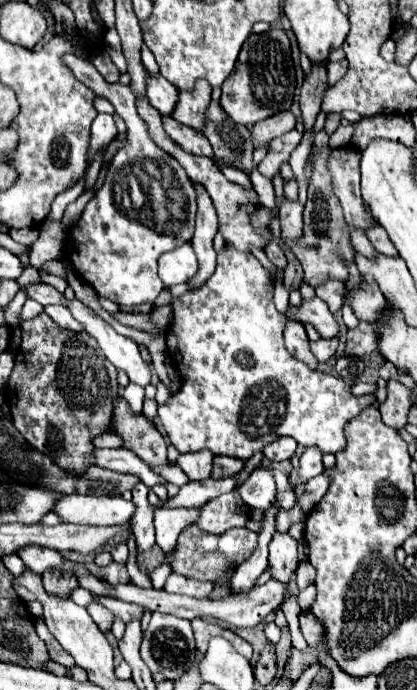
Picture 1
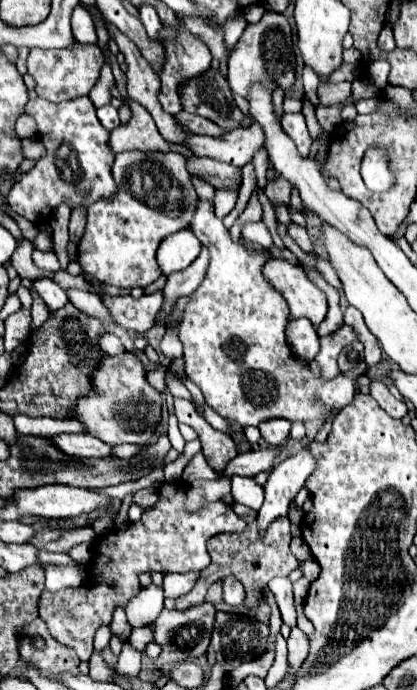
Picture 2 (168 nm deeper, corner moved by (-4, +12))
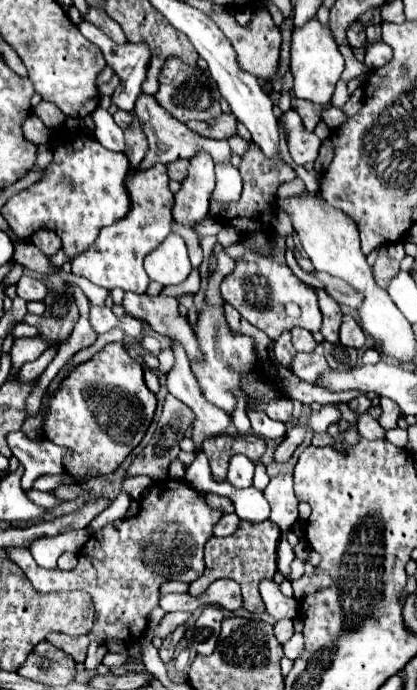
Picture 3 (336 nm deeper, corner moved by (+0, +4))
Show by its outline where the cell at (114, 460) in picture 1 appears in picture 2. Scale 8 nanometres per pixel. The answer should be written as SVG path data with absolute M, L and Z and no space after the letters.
M59 434L51 438L63 452L81 458L107 458L113 454L113 446L101 442L91 434Z

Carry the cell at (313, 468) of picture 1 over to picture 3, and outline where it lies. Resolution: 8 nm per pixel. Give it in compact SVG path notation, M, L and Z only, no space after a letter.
M285 474L273 478L263 494L271 506L269 520L273 524L280 524L282 534L286 534L285 530L289 530L299 518L297 498L293 494L293 476Z

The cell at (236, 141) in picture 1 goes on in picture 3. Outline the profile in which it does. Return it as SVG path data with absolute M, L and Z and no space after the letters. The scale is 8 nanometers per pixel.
M169 56L165 60L161 72L159 72L159 90L157 90L157 104L163 106L173 118L179 122L189 122L189 120L213 120L221 116L221 106L219 106L219 90L215 80L209 76L209 70L201 70L199 66L185 64L177 56Z

